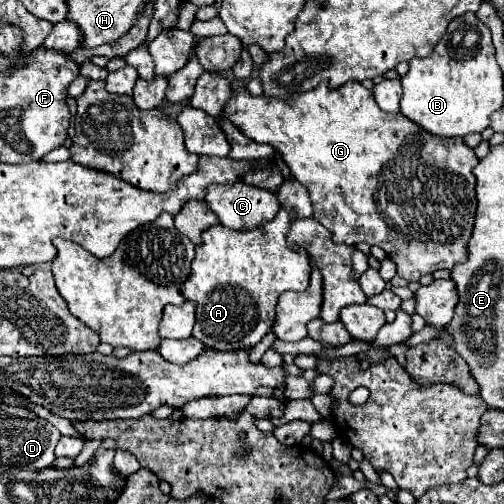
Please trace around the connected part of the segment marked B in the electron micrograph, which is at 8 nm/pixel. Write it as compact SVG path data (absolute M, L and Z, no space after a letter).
M467 12L449 22L433 52L435 56L409 62L409 72L401 78L401 114L443 138L485 130L489 116L503 104L503 72L495 60L491 30L477 14Z

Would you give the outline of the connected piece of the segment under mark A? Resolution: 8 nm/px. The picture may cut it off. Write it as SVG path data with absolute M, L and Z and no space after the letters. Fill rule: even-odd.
M281 208L273 222L257 230L237 232L219 224L203 232L203 244L195 248L195 260L183 284L183 294L187 300L197 302L193 336L205 342L205 346L223 352L255 346L273 328L277 298L287 290L307 290L309 258L305 250L293 250L287 242L293 220L293 214Z

